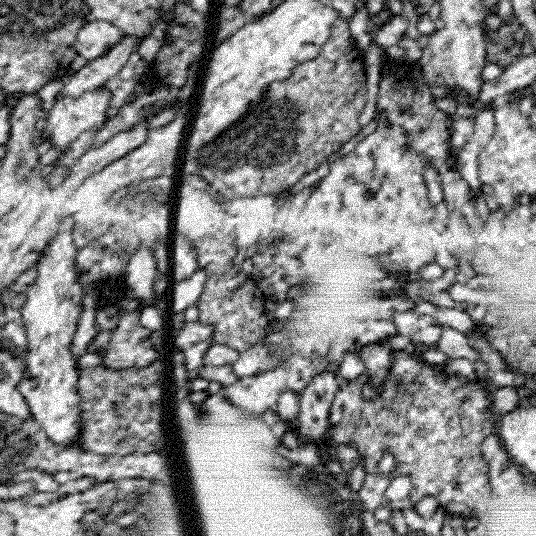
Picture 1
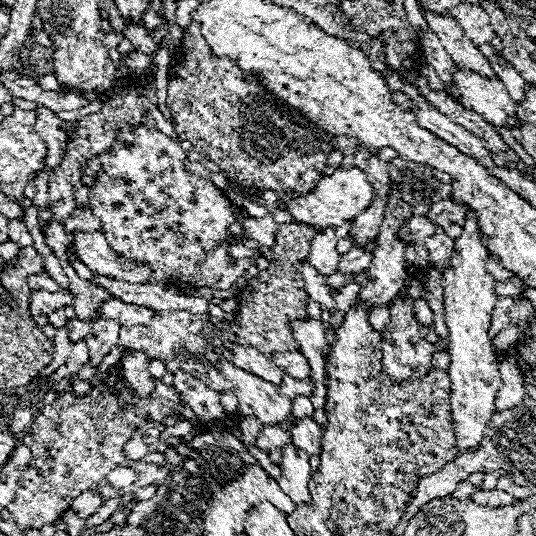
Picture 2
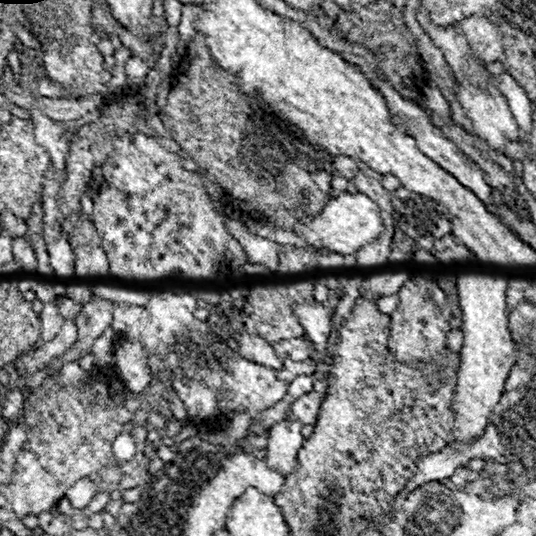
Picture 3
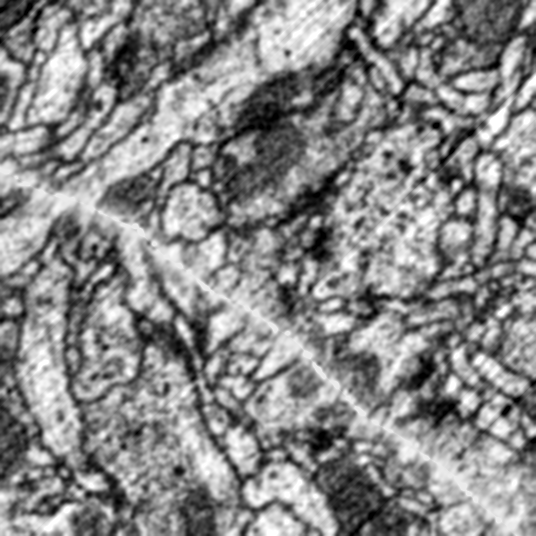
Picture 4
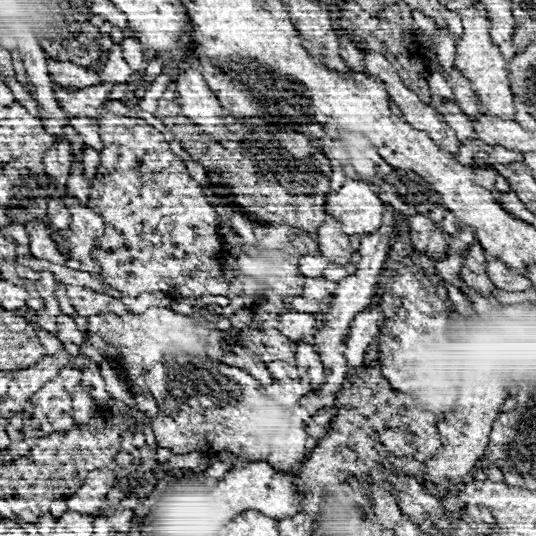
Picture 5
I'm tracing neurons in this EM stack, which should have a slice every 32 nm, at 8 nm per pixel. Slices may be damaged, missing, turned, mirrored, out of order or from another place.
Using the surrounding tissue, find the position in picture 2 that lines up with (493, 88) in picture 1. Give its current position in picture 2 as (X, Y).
(43, 96)

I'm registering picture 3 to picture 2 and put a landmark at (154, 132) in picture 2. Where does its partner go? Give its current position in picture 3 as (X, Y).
(154, 140)

